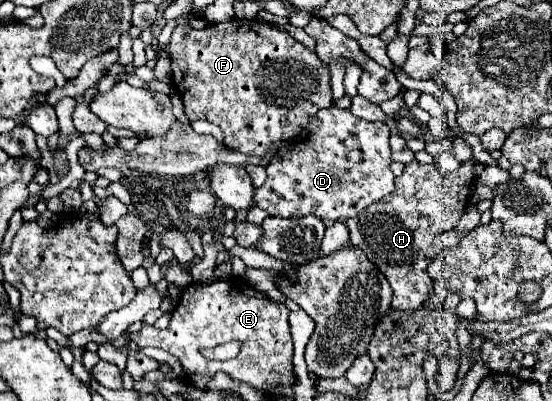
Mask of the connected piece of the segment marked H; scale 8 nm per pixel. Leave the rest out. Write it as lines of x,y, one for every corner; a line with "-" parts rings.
472,158
460,164
458,170
442,174
434,166
424,166
414,160
404,168
404,174
396,178
396,190
390,196
372,204
368,212
352,220
342,220
350,230
350,242
362,248
368,260
372,260
388,278
394,292
394,310
420,310
422,302
430,296
432,280
426,268
438,254
438,248
432,242
440,232
452,230
462,218
474,186
476,164
478,162

